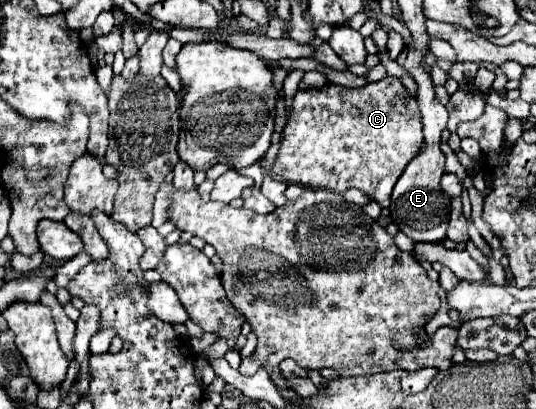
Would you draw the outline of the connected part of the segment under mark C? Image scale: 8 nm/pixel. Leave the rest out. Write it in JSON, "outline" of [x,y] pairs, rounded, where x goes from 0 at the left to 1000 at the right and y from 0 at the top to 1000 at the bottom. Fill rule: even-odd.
{"outline":[[[720,186],[657,220],[604,205],[597,220],[567,220],[549,235],[545,289],[530,308],[507,421],[530,445],[571,460],[619,469],[668,460],[690,489],[724,509],[739,440],[784,362],[780,244],[761,230],[746,191]]]}

